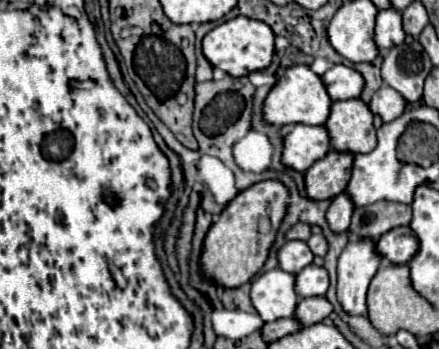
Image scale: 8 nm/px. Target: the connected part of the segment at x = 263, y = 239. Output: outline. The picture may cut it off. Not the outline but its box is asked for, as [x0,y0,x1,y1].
[199,181,287,287]

